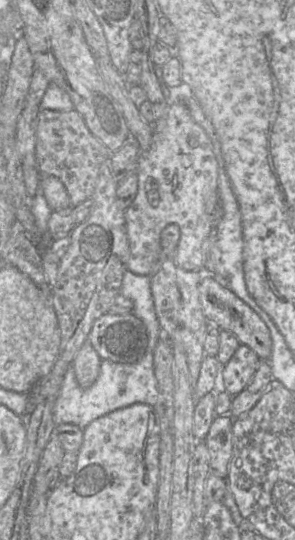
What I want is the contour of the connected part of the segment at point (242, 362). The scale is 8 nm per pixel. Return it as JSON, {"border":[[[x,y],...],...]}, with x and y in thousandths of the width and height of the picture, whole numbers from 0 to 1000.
{"border":[[[814,639],[756,678],[753,702],[763,726],[786,735],[817,728],[851,707],[881,663],[834,639]]]}

